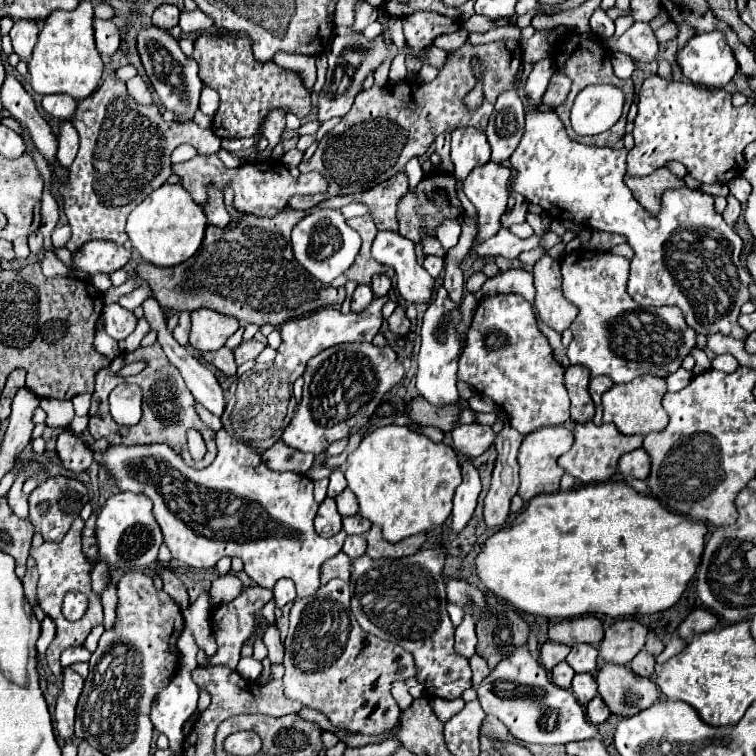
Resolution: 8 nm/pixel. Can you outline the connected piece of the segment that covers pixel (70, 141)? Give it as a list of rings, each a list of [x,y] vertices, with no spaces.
[[[66,121],[60,125],[60,143],[58,143],[58,153],[56,153],[58,165],[68,167],[68,163],[74,161],[76,151],[78,151],[78,135],[76,135],[74,125]]]

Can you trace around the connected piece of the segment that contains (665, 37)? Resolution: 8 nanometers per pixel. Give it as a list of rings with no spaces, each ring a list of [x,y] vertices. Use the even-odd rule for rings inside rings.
[[[669,21],[668,23],[664,24],[660,28],[658,28],[656,31],[654,31],[654,33],[658,42],[660,44],[663,44],[677,37],[678,26],[674,22]]]

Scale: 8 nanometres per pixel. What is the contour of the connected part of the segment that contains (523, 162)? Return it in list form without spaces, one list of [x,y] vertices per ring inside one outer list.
[[[546,111],[546,117],[540,117],[538,113],[526,115],[526,133],[518,149],[510,157],[510,165],[518,173],[512,179],[512,191],[520,193],[522,197],[526,197],[526,201],[534,205],[540,205],[554,219],[566,221],[568,217],[578,225],[588,225],[590,229],[620,233],[628,237],[628,243],[636,253],[630,263],[628,293],[638,305],[678,305],[686,317],[686,323],[696,333],[722,333],[746,341],[748,333],[738,325],[740,305],[750,301],[750,273],[744,271],[744,267],[740,265],[742,239],[730,225],[724,223],[722,215],[714,213],[714,199],[710,195],[702,191],[692,191],[688,187],[668,189],[662,195],[660,213],[650,215],[624,185],[626,149],[616,151],[610,147],[588,147],[572,141],[554,111]]]

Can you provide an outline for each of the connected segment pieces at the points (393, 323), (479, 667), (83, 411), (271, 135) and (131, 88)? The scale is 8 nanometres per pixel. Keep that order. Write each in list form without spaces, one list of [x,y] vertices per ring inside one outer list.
[[[398,305],[396,311],[390,315],[388,319],[388,325],[390,325],[390,331],[398,337],[406,337],[408,331],[410,331],[410,319],[404,315],[404,305]]]
[[[474,655],[474,659],[470,659],[470,667],[472,667],[472,683],[476,687],[480,683],[480,679],[484,679],[490,673],[490,669],[480,655]]]
[[[82,393],[82,395],[74,397],[72,401],[74,401],[76,415],[88,415],[88,409],[90,409],[90,393]]]
[[[274,109],[274,111],[270,111],[266,115],[260,131],[258,131],[258,135],[264,137],[264,139],[268,139],[268,143],[272,147],[280,141],[280,135],[282,135],[282,131],[286,127],[286,113],[288,113],[286,109]]]
[[[142,77],[130,79],[126,85],[128,85],[128,93],[130,93],[138,103],[142,103],[142,105],[150,105],[150,103],[152,103],[152,93],[150,93],[150,89],[148,89],[148,85],[146,85],[146,81],[144,81]]]

